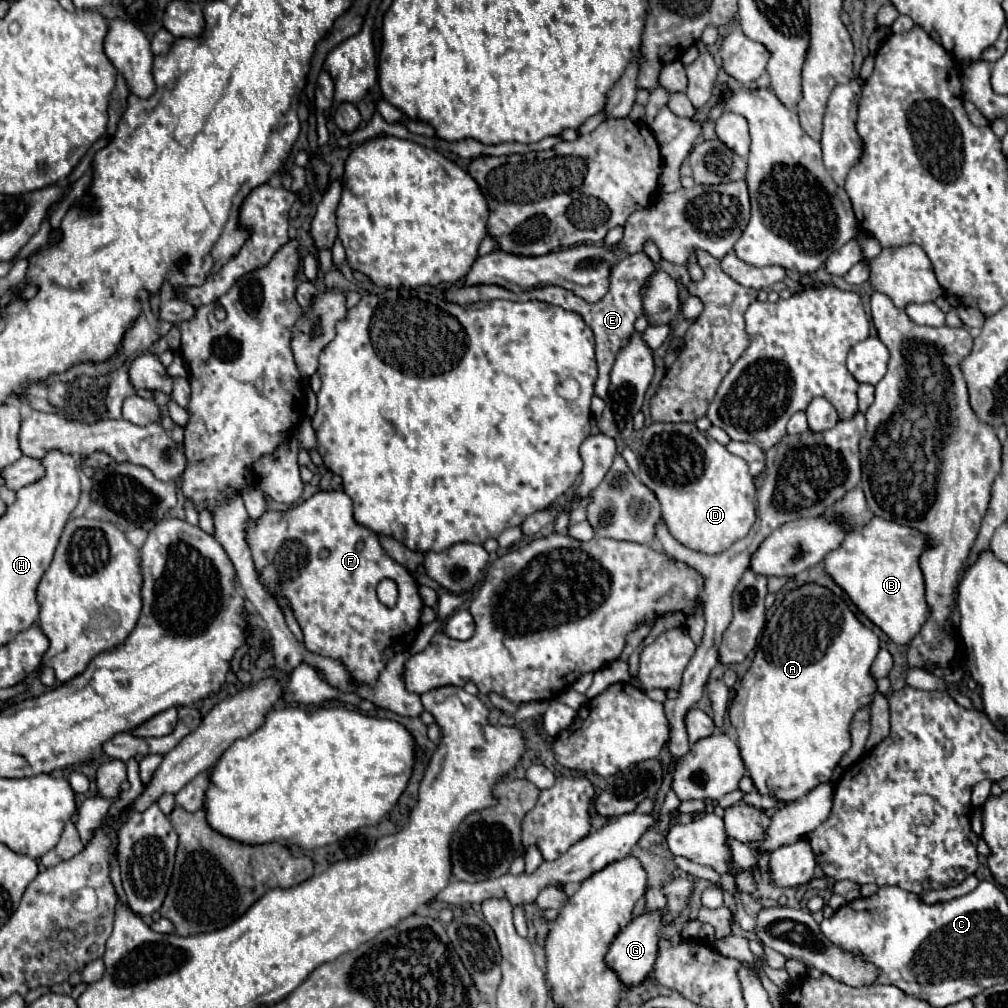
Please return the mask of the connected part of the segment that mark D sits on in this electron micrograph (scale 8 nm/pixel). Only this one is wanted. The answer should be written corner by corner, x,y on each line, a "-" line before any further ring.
652,422
644,428
638,478
658,496
670,534
690,550
720,554
744,538
756,520
756,488
748,464
690,422

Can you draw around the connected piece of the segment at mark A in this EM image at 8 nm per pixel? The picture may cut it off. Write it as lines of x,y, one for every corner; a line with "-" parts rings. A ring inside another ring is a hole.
804,584
802,588
798,590
792,590
790,594
786,594
786,598
782,600
780,608
776,608
774,616
766,622
766,628
762,632
762,638
760,638
760,646
758,646
758,652
754,656
754,662
752,662
749,670
742,677
739,690
736,690
736,695
731,702
728,709
729,718
736,728
736,736
738,736
738,748
740,748
740,756
744,760
744,766
748,770
748,776
752,778
756,790
764,796
772,796
774,800
778,802
796,802
800,798
804,798
810,790
814,790
818,784
822,782
830,782
832,778
832,772
834,768
838,766
840,758
844,756
844,752
848,750
850,746
850,738
848,738
848,726
856,714
856,710
860,710
860,706
868,706
874,698
874,694
878,692
878,686
876,686
876,680
872,678
870,674
870,666
872,662
876,660
876,654
880,652
880,642
878,642
878,636
866,628
852,612
850,608
846,606
844,600
836,598
828,588
822,588
818,584

